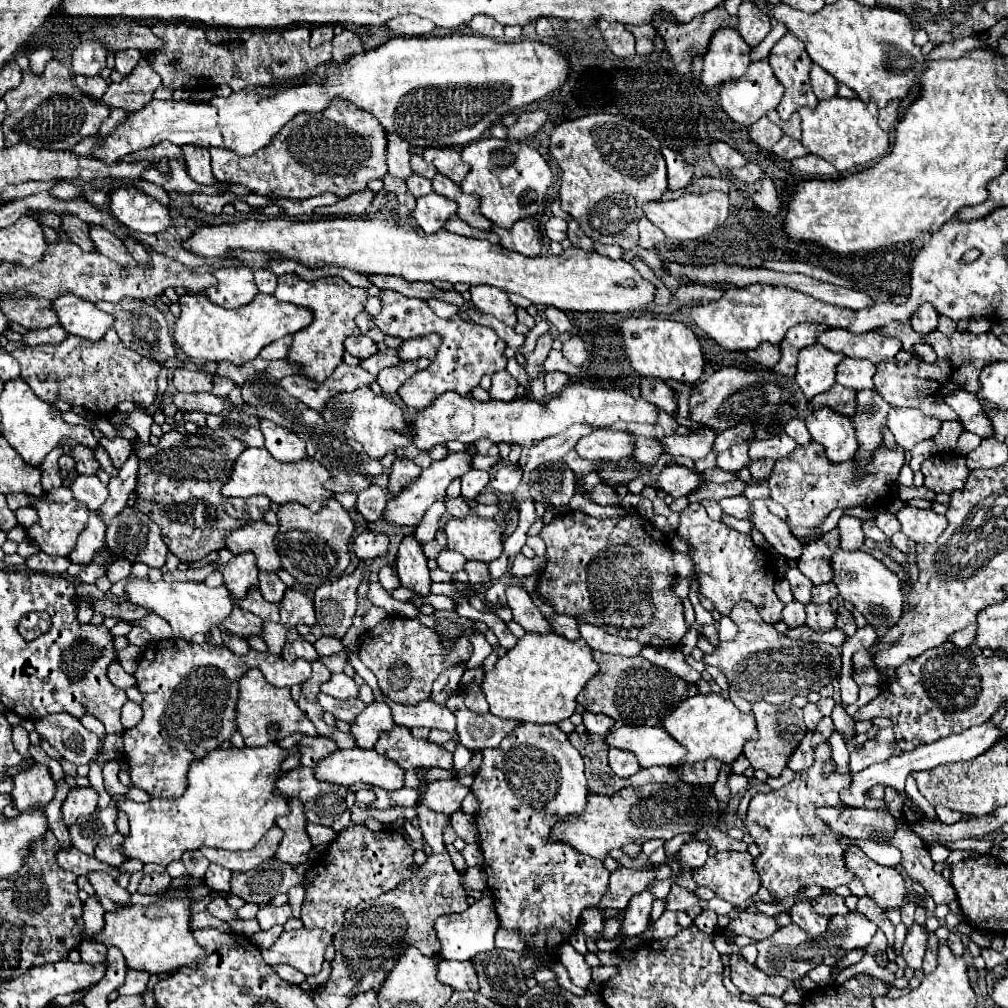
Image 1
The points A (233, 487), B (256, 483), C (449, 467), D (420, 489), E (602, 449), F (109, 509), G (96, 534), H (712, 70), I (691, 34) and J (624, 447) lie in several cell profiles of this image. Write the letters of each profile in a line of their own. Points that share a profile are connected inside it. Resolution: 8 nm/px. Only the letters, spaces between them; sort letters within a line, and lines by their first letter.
A B
C D
E J
F
G
H
I

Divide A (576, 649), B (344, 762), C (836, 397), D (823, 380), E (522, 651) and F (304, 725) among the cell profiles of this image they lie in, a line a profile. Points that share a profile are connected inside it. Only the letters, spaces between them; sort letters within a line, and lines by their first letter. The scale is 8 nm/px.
A E
B
C
D
F

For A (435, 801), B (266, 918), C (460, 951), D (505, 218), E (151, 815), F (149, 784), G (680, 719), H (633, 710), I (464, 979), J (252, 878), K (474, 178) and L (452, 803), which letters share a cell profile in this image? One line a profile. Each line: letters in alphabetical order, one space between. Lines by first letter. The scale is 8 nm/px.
A L
B
C
D K
E
F
G
H
I
J

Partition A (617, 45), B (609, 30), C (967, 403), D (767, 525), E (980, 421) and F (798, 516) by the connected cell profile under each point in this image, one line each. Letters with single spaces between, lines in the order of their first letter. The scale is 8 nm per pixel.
A B
C E
D
F

